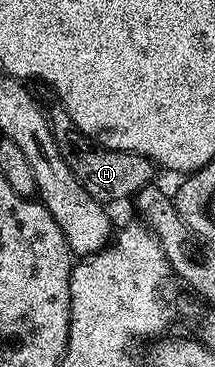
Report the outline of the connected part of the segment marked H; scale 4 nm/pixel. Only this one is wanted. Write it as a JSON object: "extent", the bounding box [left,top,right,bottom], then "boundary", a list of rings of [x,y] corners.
{"extent":[49,107,157,203],"boundary":[[[55,107],[55,110],[50,110],[49,120],[53,135],[59,142],[61,159],[65,159],[65,163],[69,163],[69,171],[73,171],[73,175],[77,175],[81,187],[85,187],[85,191],[89,191],[89,195],[93,199],[104,203],[123,201],[126,197],[128,200],[134,198],[136,193],[156,180],[157,169],[149,158],[136,153],[104,149],[102,145],[96,145],[82,135],[77,136],[75,125],[63,108]]]}

